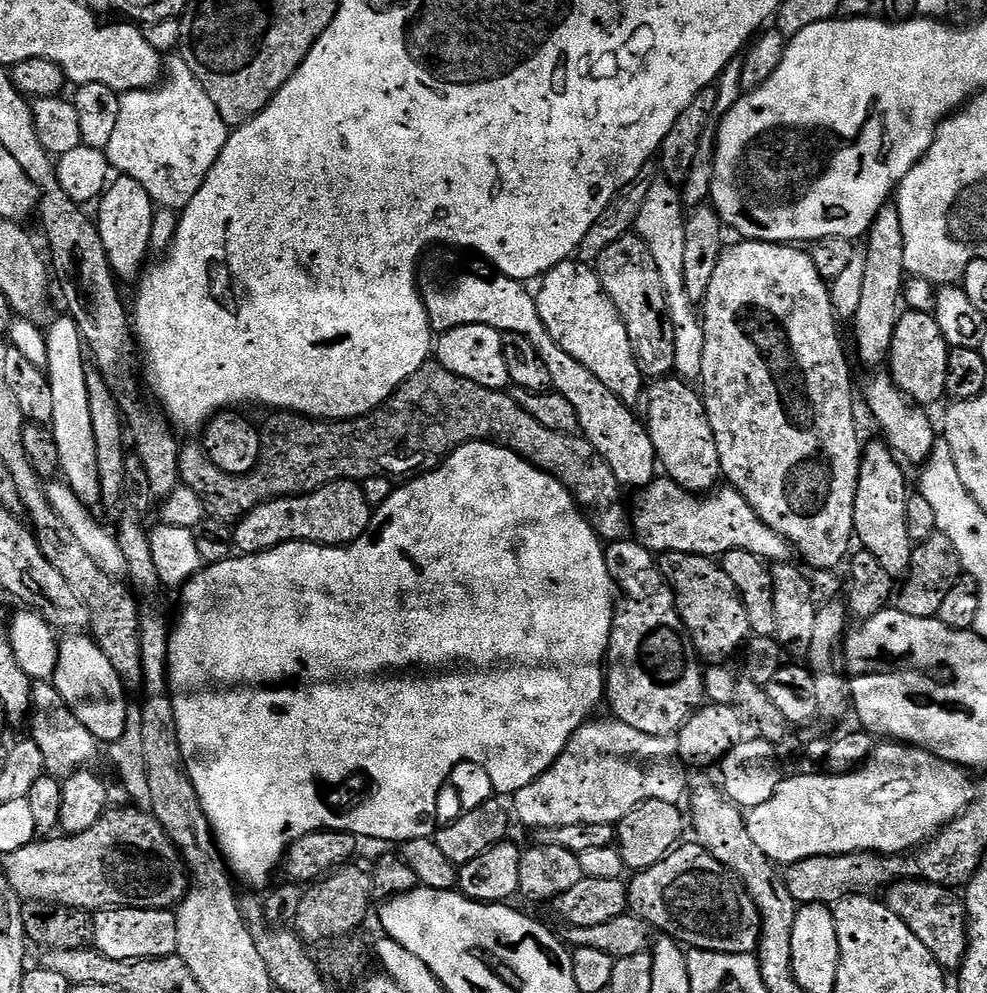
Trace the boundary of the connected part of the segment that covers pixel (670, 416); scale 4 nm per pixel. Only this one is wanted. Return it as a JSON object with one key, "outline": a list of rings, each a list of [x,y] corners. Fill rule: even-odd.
{"outline":[[[672,374],[653,379],[646,392],[649,400],[646,427],[656,447],[659,467],[668,471],[667,479],[693,494],[707,494],[721,483],[720,455],[704,397],[692,388],[695,387],[689,381]]]}

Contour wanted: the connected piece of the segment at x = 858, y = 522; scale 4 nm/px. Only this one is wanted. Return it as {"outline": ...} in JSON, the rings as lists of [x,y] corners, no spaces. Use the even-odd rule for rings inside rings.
{"outline":[[[877,438],[873,444],[865,443],[860,457],[858,490],[854,498],[855,535],[864,543],[861,544],[863,551],[874,554],[874,558],[882,562],[886,574],[893,578],[907,576],[914,547],[910,530],[906,530],[906,506],[910,489],[903,467],[905,465],[898,459],[897,453],[883,439]]]}

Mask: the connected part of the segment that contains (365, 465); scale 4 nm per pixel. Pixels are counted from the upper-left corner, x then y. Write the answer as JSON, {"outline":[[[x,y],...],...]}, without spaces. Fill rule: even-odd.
{"outline":[[[435,362],[423,364],[418,371],[410,374],[410,378],[406,378],[406,382],[402,382],[402,386],[396,388],[396,392],[384,404],[380,404],[372,412],[366,413],[365,416],[355,416],[352,420],[318,420],[310,416],[302,416],[298,412],[291,410],[280,410],[275,414],[269,415],[265,424],[262,424],[262,450],[258,462],[254,466],[254,470],[250,470],[246,474],[239,476],[238,474],[226,474],[226,470],[222,470],[218,466],[214,466],[214,462],[210,462],[210,458],[206,454],[203,443],[196,444],[185,443],[180,450],[180,478],[183,487],[194,490],[194,494],[198,494],[198,498],[202,498],[205,509],[217,520],[227,520],[229,522],[239,522],[240,519],[250,510],[254,510],[259,504],[265,504],[268,500],[279,500],[286,496],[302,496],[306,492],[313,492],[327,484],[333,484],[339,480],[355,480],[363,482],[371,476],[391,476],[393,478],[412,478],[417,474],[423,473],[425,470],[440,467],[445,460],[451,456],[454,450],[458,450],[463,444],[472,444],[475,440],[485,442],[491,441],[493,444],[498,444],[502,448],[509,448],[511,452],[516,452],[524,460],[528,460],[535,468],[540,468],[543,472],[551,474],[555,480],[562,481],[569,492],[576,497],[577,504],[586,513],[589,522],[592,523],[592,528],[597,532],[601,541],[611,542],[614,540],[627,540],[633,535],[632,517],[630,515],[629,505],[624,504],[625,489],[618,482],[618,478],[614,478],[614,470],[610,470],[610,466],[606,462],[606,458],[602,458],[602,454],[598,454],[598,450],[594,450],[594,446],[583,435],[573,434],[570,432],[555,432],[554,430],[546,430],[546,426],[542,426],[542,422],[530,418],[530,414],[526,414],[526,410],[522,410],[522,406],[518,406],[518,402],[504,390],[490,390],[486,386],[478,386],[478,382],[470,382],[466,378],[462,378],[458,374],[454,374],[450,370],[446,370],[443,366]]]}

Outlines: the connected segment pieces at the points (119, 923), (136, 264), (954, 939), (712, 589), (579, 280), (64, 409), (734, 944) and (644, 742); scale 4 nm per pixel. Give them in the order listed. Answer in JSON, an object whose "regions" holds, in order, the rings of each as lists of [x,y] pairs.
{"regions":[[[[105,908],[95,913],[92,940],[97,952],[115,960],[153,960],[170,956],[178,946],[176,913],[163,908]]],[[[117,175],[104,189],[98,205],[100,213],[95,213],[94,219],[102,238],[102,246],[106,246],[110,266],[121,281],[135,281],[145,267],[144,259],[150,256],[152,246],[150,226],[154,205],[150,194],[134,178]]],[[[898,880],[888,885],[886,903],[890,911],[898,914],[906,926],[934,954],[940,967],[945,970],[959,969],[968,949],[968,907],[964,905],[961,893],[941,884],[931,884],[925,880]]],[[[665,552],[658,563],[676,595],[676,609],[692,633],[692,645],[699,652],[701,661],[709,665],[731,661],[731,656],[749,643],[752,627],[750,614],[746,614],[746,606],[734,582],[730,582],[730,574],[726,574],[723,563],[693,552]]],[[[564,258],[558,266],[544,273],[539,284],[540,289],[535,289],[534,292],[536,305],[550,338],[554,338],[554,342],[558,342],[558,346],[562,346],[562,350],[566,350],[570,358],[582,362],[582,366],[586,366],[586,370],[590,370],[590,374],[594,374],[594,378],[602,382],[602,386],[609,388],[625,404],[636,406],[636,403],[645,395],[646,377],[632,349],[630,334],[626,334],[624,319],[620,317],[614,302],[606,294],[595,267],[579,258]]],[[[61,314],[50,326],[47,325],[48,381],[53,395],[51,430],[58,445],[59,469],[64,472],[65,483],[88,507],[97,507],[101,502],[101,478],[98,474],[98,452],[95,449],[93,419],[90,413],[89,387],[86,386],[88,366],[84,364],[86,350],[77,324],[71,316]]],[[[681,843],[666,858],[662,858],[654,866],[642,869],[631,878],[633,880],[627,881],[629,909],[651,924],[653,929],[679,940],[681,945],[689,949],[747,956],[753,955],[760,947],[760,910],[754,898],[750,898],[750,894],[744,891],[744,883],[729,868],[722,866],[722,862],[718,862],[718,858],[711,856],[701,844]]],[[[615,718],[600,719],[589,720],[576,731],[566,750],[558,754],[554,763],[541,776],[534,778],[530,786],[522,786],[522,790],[511,797],[510,804],[514,809],[515,819],[517,816],[531,830],[571,826],[577,822],[617,825],[622,818],[626,818],[626,814],[630,814],[630,810],[634,810],[642,802],[657,800],[680,804],[683,796],[685,799],[689,795],[689,769],[680,759],[680,753],[665,737],[642,734],[642,730],[634,730],[634,726],[626,726],[626,722]]]]}

